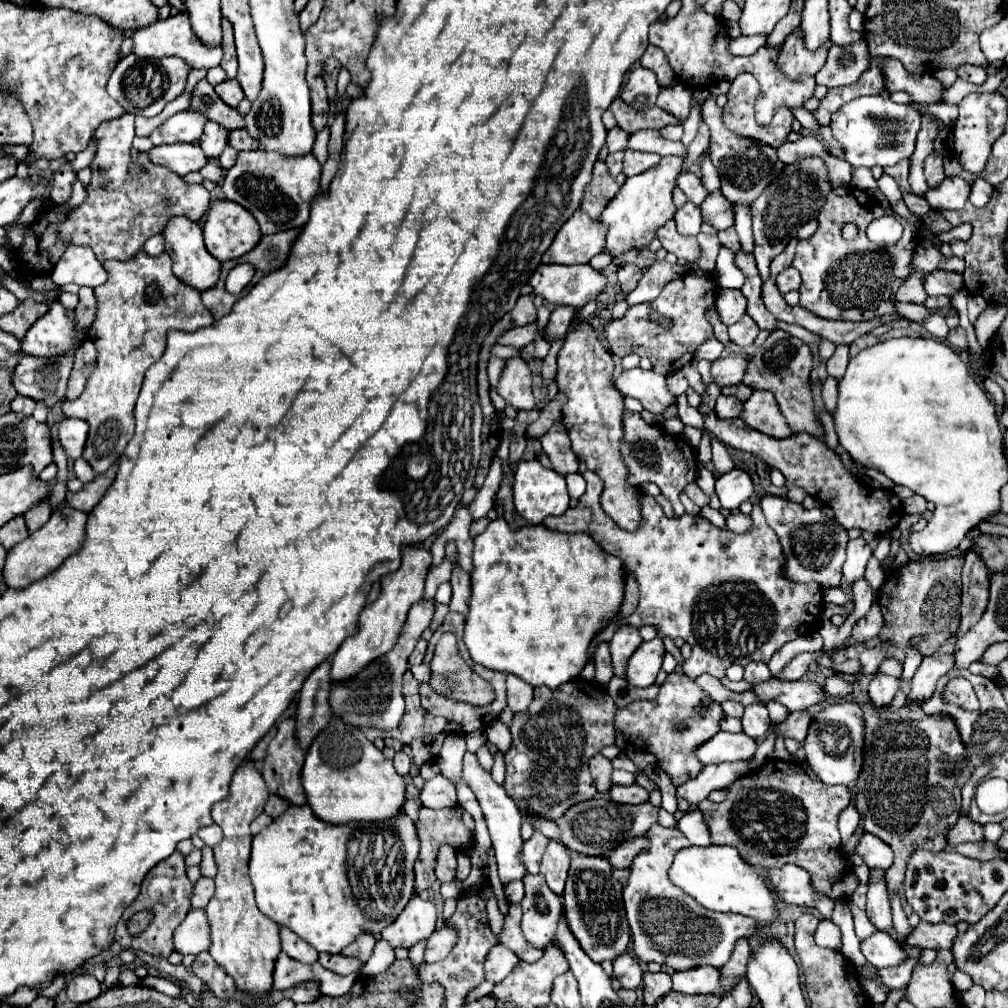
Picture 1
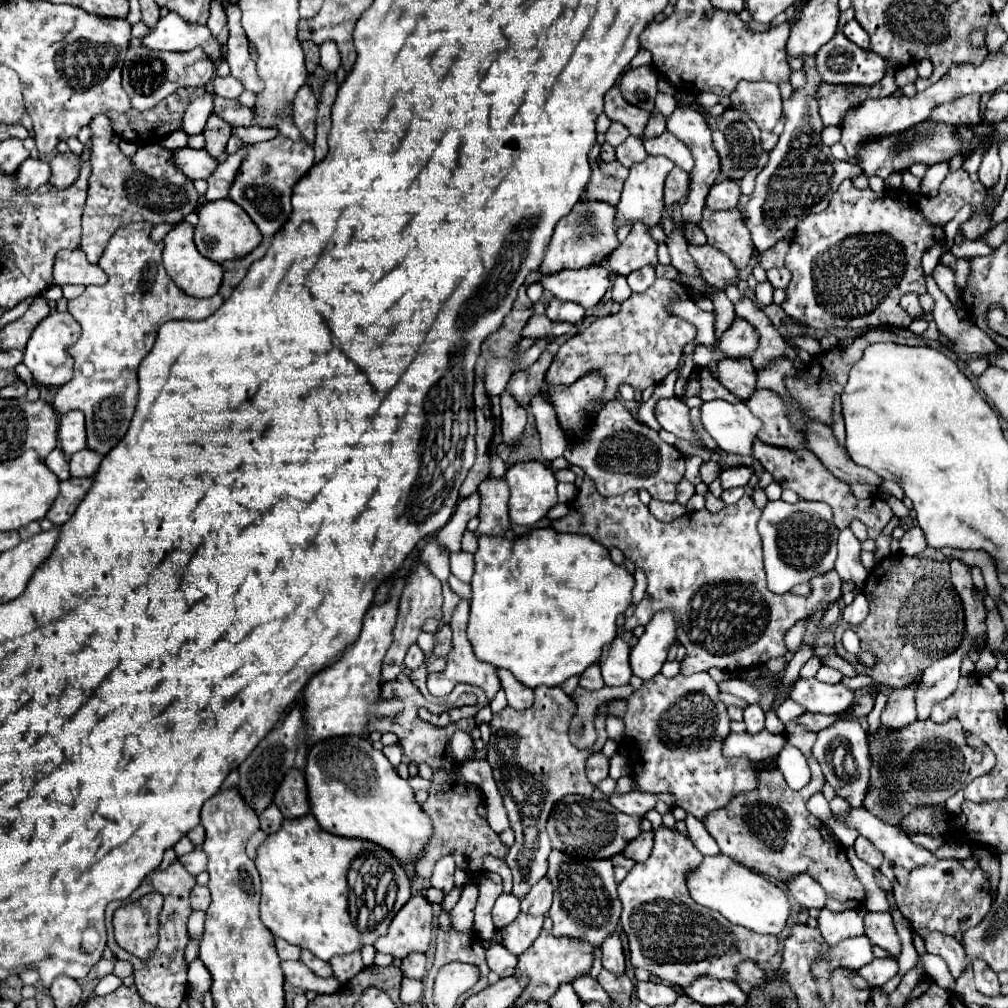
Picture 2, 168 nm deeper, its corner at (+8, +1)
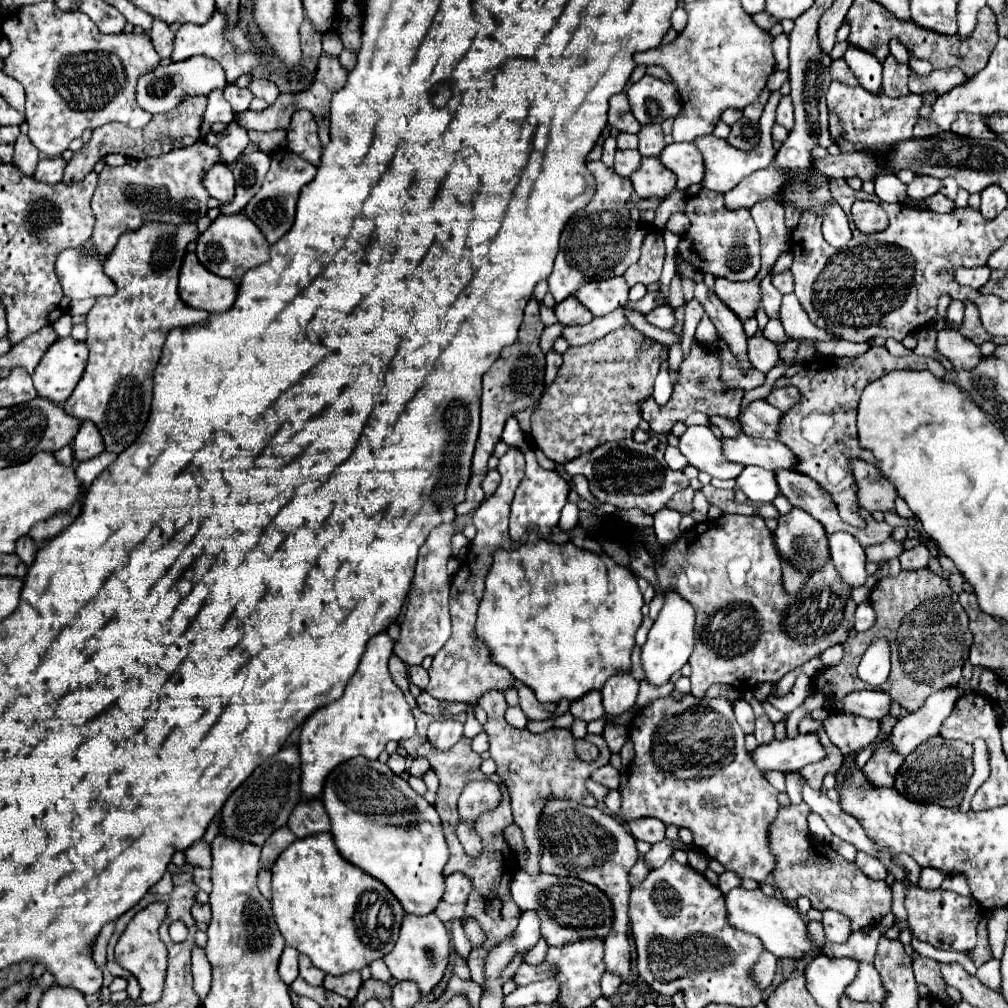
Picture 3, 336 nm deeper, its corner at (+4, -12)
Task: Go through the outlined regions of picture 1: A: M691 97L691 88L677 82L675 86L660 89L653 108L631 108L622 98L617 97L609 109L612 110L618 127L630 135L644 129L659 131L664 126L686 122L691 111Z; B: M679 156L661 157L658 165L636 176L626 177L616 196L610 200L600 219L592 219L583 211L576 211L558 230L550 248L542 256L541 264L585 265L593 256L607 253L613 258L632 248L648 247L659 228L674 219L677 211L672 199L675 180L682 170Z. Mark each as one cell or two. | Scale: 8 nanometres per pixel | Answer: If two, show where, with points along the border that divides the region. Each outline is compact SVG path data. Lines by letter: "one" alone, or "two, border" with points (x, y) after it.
A: two, border (656, 105), (670, 114), (678, 123)
B: two, border (598, 219), (608, 227), (603, 251)

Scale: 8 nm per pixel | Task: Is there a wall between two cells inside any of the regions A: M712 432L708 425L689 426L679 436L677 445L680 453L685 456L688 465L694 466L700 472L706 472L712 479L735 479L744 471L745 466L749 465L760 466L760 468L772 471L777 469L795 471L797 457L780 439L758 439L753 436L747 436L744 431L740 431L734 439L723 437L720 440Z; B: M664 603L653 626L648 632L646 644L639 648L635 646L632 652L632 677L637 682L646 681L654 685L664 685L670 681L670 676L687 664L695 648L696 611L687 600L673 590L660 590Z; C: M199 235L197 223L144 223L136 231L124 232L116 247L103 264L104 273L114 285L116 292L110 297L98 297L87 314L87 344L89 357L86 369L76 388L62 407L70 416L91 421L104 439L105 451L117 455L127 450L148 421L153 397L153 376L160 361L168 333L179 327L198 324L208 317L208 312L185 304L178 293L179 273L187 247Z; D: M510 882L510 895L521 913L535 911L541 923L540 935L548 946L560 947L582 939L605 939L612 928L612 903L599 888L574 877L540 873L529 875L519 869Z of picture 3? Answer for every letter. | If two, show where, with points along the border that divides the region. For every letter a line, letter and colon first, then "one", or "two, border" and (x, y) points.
A: two, border (721, 440), (720, 444), (723, 455), (727, 459), (741, 463), (744, 466)
B: two, border (641, 648), (640, 663), (645, 680)
C: one
D: one

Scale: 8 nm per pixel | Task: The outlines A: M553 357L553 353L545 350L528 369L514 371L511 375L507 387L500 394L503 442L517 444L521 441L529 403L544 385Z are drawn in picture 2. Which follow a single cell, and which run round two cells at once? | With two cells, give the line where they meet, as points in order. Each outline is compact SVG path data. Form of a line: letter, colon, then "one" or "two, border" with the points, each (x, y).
A: two, border (506, 388), (507, 392), (521, 406), (527, 409)

